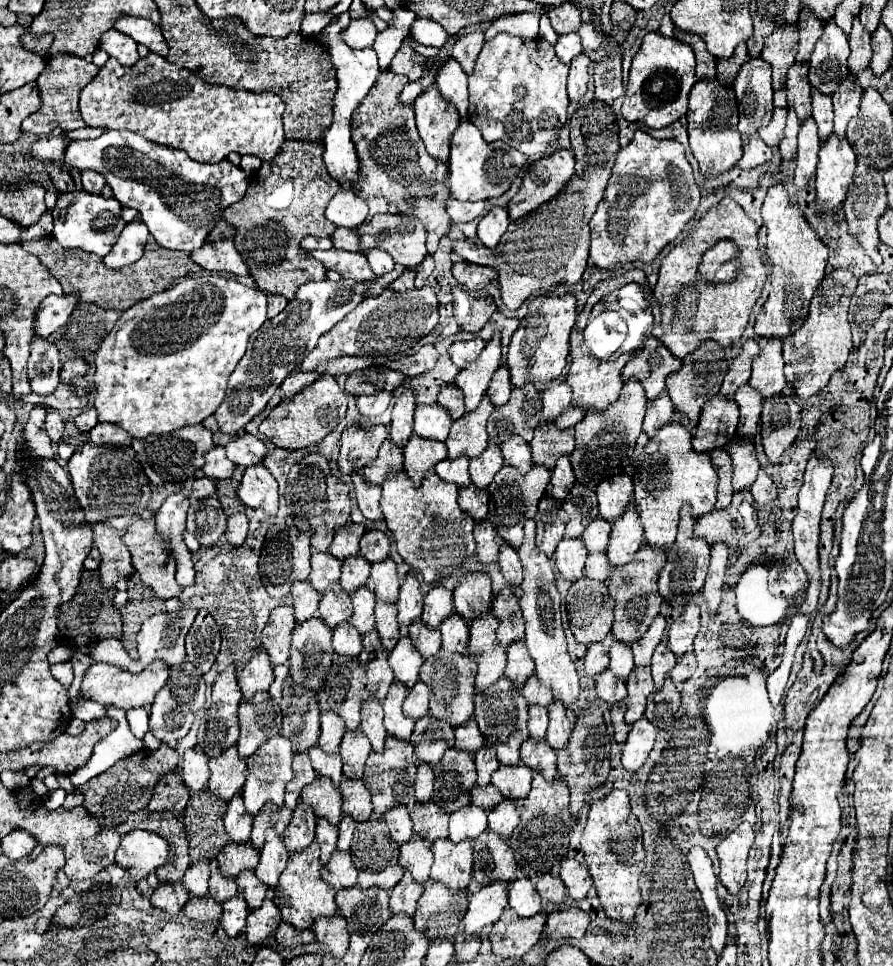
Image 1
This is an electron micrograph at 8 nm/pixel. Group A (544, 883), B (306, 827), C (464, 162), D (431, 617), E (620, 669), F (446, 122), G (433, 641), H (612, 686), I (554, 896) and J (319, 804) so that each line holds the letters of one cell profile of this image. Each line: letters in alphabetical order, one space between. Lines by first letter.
A I
B
C
D
E
F
G
H
J

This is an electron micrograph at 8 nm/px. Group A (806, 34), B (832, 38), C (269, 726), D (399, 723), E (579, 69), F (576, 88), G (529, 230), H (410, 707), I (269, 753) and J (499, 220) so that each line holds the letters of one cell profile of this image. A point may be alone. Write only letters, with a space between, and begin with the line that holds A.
A
B
C
D
E F
G
H
I
J

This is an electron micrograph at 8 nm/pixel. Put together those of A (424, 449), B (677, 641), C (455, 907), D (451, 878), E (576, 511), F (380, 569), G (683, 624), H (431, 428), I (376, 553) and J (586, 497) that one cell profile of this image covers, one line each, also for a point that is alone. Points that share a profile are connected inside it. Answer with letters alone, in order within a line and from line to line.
A
B G
C
D
E J
F
H
I

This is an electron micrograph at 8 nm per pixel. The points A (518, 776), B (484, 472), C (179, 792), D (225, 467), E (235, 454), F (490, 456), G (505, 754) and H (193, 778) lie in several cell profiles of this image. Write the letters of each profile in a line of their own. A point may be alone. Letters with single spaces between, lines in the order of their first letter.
A
B F
C
D
E
G
H

